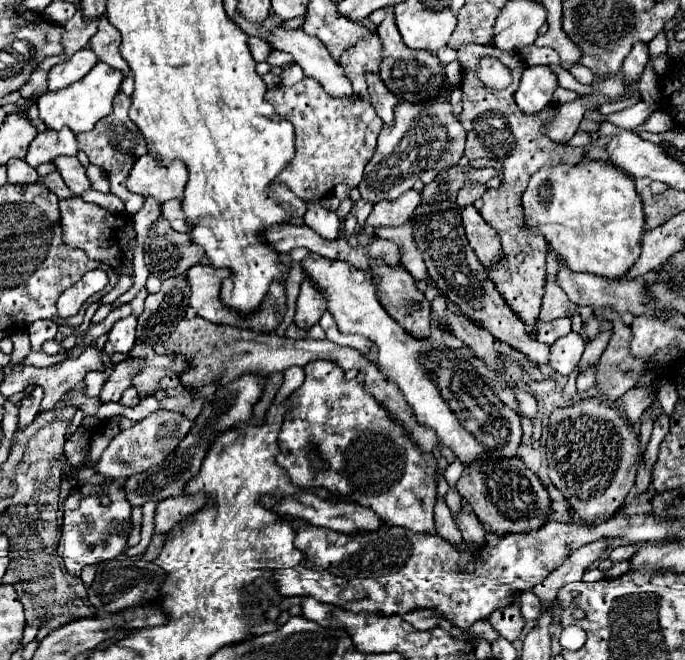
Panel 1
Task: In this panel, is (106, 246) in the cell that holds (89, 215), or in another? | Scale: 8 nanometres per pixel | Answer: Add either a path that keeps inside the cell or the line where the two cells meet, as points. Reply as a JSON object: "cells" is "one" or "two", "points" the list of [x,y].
{"cells":"one","points":[[102,227]]}

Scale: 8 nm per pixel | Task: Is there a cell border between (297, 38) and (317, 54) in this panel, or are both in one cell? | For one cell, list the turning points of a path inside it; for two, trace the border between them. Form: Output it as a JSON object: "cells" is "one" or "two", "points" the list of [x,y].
{"cells":"one","points":[[307,46]]}

